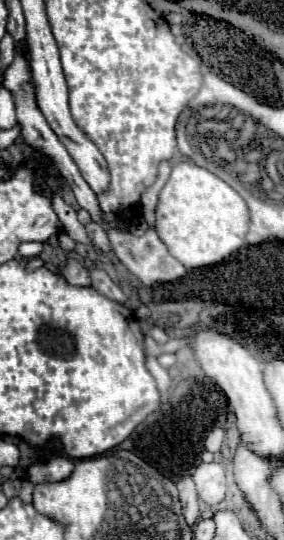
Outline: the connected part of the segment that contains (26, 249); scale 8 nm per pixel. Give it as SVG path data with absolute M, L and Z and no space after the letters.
M21 242L21 246L19 246L21 258L33 258L33 256L39 256L41 250L43 250L43 244L41 244L41 242Z

